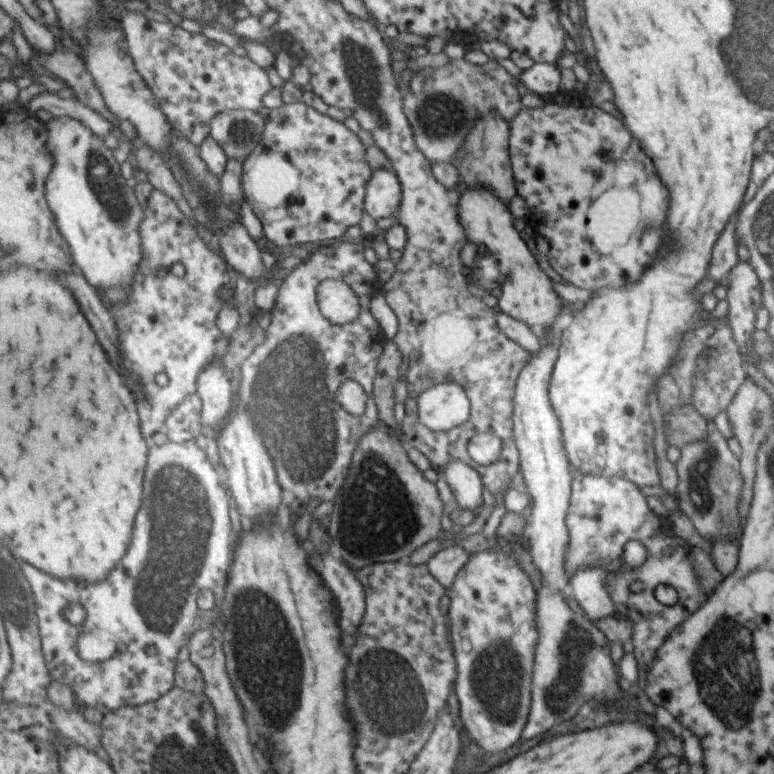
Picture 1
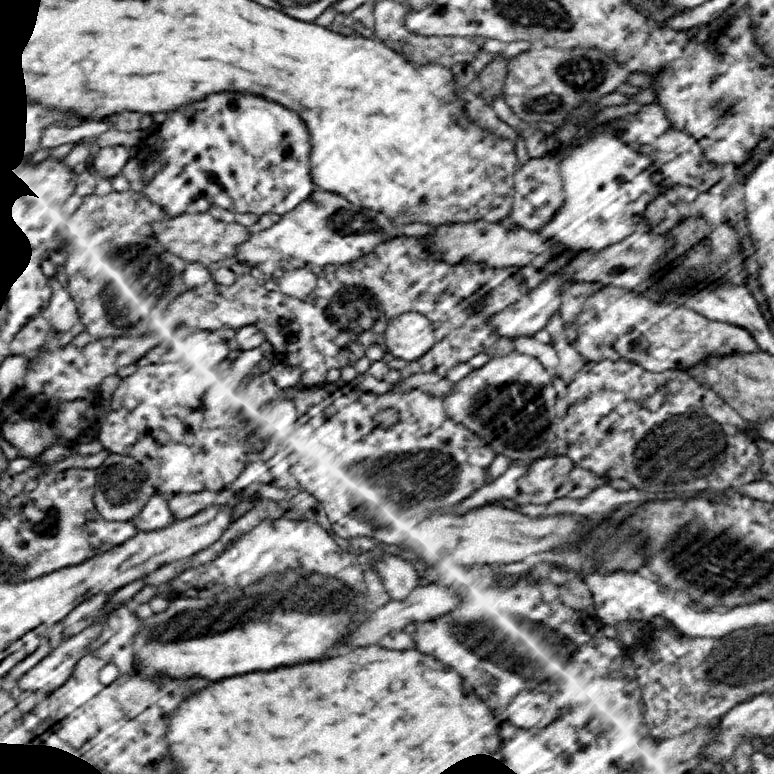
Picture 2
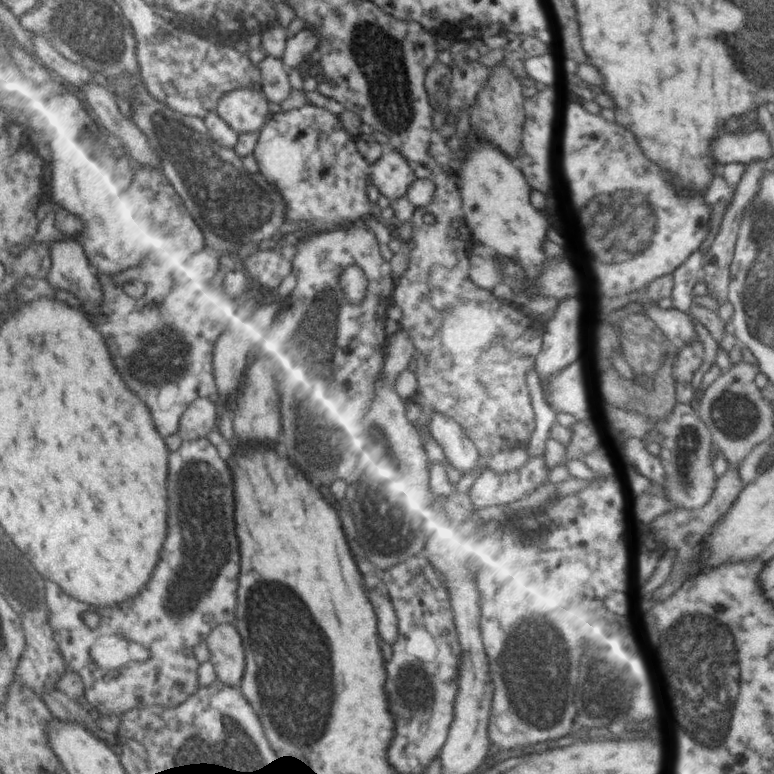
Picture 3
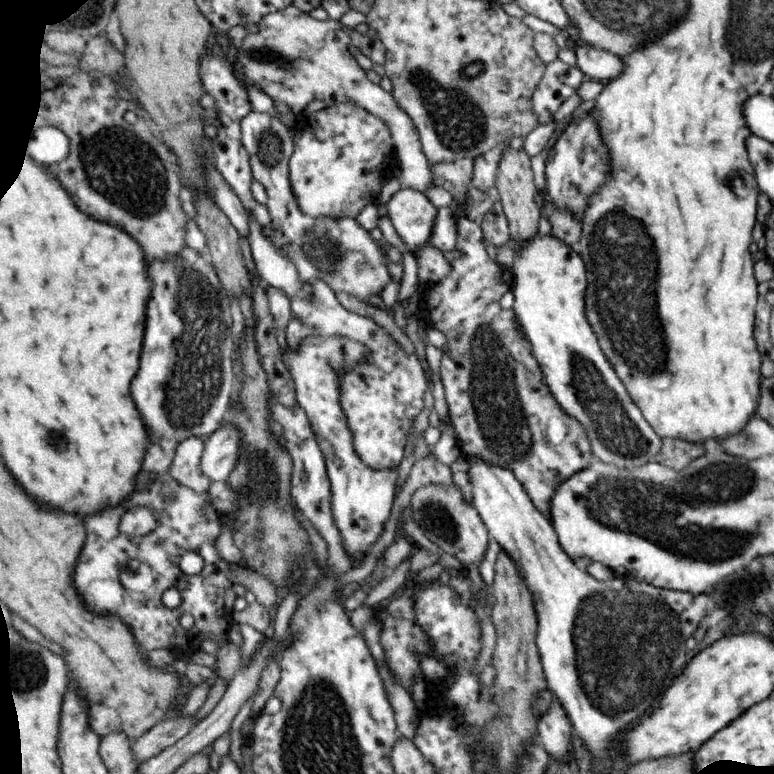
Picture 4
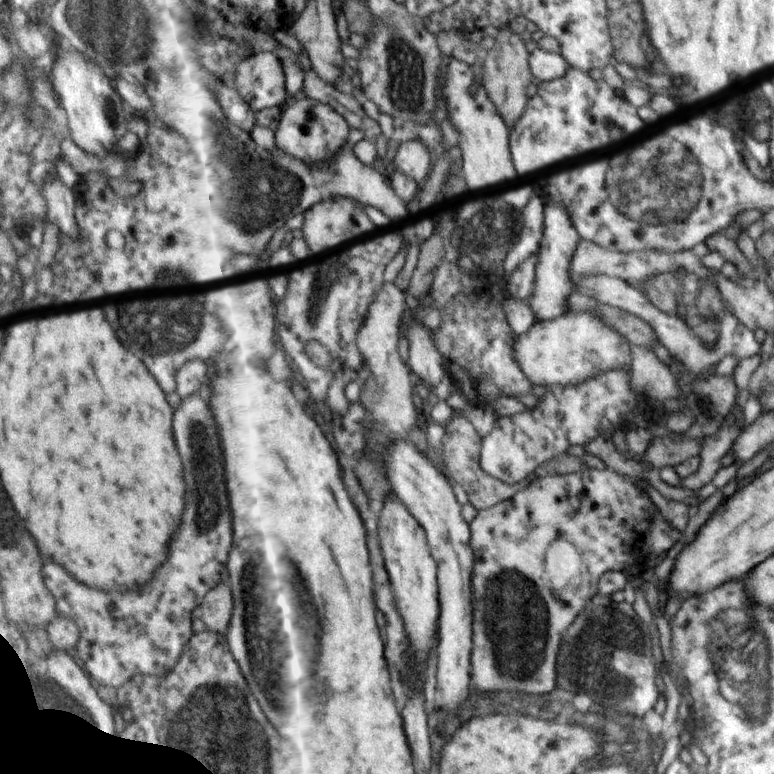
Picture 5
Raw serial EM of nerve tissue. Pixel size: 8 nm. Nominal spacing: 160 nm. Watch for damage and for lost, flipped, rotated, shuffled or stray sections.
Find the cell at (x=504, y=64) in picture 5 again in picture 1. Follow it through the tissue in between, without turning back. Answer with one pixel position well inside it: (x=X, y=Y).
(x=486, y=162)

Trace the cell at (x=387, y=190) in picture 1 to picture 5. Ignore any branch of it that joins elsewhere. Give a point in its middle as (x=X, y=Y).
(x=415, y=159)

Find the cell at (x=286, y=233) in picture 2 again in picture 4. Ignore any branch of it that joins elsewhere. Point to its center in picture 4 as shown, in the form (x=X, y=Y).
(x=550, y=295)

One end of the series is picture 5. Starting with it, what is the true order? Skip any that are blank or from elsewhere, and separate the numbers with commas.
5, 3, 1, 2, 4

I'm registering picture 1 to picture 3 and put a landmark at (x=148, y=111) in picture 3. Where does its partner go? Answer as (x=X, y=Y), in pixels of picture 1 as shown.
(x=149, y=118)

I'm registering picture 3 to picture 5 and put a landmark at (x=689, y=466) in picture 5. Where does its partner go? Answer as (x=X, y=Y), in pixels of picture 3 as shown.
(x=658, y=491)

